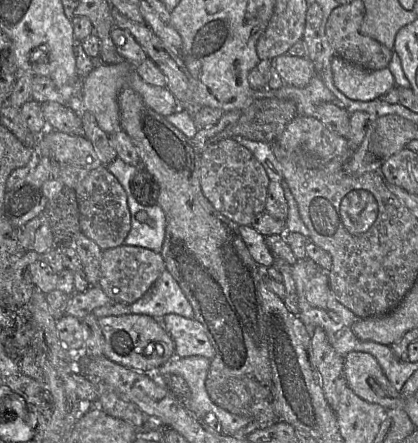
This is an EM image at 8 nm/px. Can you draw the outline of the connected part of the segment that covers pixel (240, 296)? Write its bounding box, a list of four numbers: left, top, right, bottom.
[118,87,280,427]

